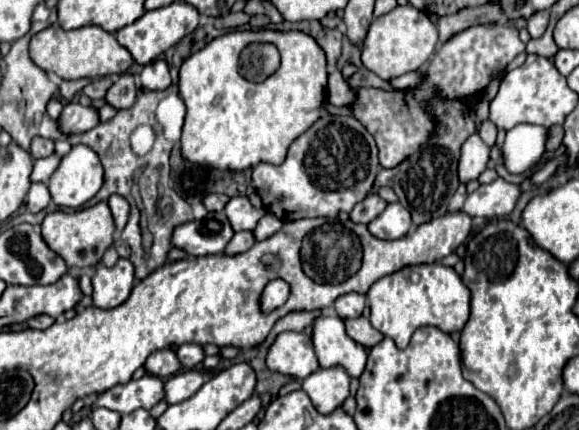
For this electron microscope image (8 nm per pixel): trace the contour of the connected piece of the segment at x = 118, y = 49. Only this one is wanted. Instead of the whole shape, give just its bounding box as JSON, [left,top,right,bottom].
[29,25,133,79]

